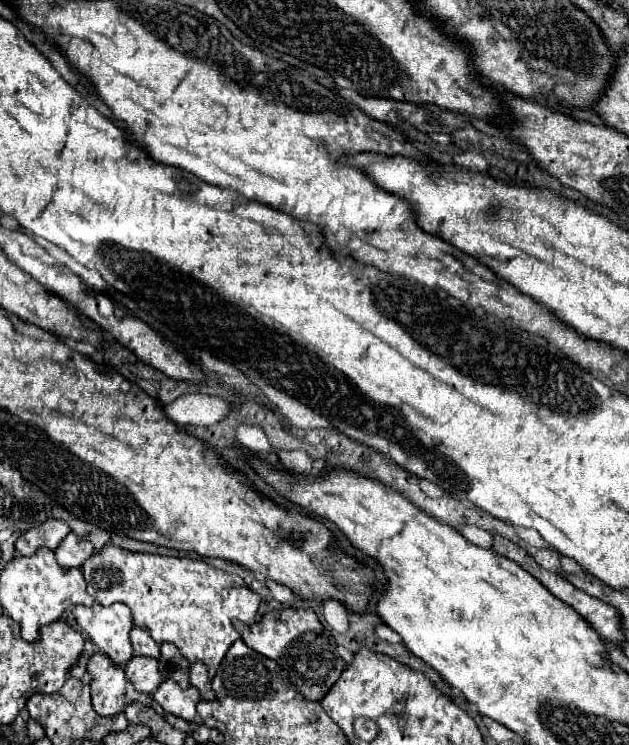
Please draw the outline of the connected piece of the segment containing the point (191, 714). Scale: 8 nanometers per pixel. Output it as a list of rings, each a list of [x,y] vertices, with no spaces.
[[[166,679],[154,693],[154,701],[164,709],[164,713],[172,713],[192,723],[202,723],[202,717],[196,713],[196,703],[200,701],[200,693],[194,687],[180,689],[178,683]]]

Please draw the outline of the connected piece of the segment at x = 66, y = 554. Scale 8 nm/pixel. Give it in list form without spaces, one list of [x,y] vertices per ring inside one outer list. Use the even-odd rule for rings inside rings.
[[[68,533],[56,549],[56,559],[62,567],[80,567],[90,555],[94,555],[92,543],[76,533]]]

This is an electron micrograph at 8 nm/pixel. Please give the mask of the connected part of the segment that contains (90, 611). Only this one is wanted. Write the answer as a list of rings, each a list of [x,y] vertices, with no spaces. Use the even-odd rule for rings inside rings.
[[[114,603],[110,607],[92,605],[92,607],[74,607],[74,619],[78,627],[98,645],[102,653],[106,653],[116,665],[126,665],[132,659],[130,645],[130,629],[132,613],[124,603]]]

